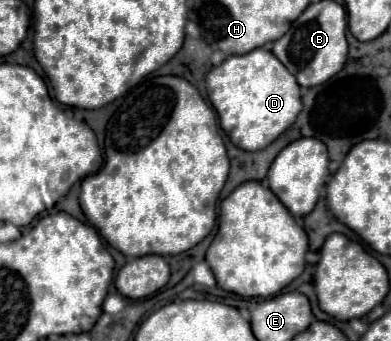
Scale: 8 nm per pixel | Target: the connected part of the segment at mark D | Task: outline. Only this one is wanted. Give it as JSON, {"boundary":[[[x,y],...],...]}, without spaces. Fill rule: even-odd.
{"boundary":[[[263,47],[245,55],[227,57],[207,73],[205,83],[209,103],[219,115],[223,131],[233,145],[245,151],[265,149],[295,123],[301,111],[299,85],[293,73],[289,73],[289,69]]]}

